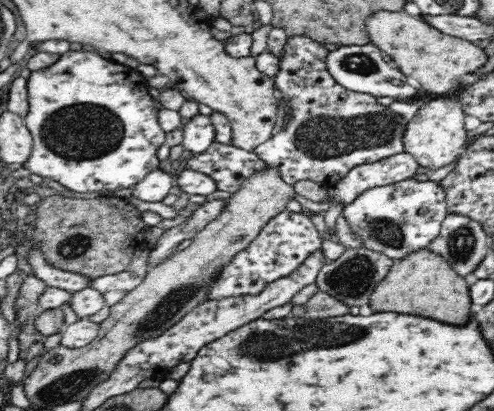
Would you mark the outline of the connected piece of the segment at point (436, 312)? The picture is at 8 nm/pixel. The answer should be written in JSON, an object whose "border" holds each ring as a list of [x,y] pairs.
{"border":[[[429,246],[409,250],[394,262],[384,279],[375,287],[370,307],[373,311],[393,311],[393,313],[415,313],[423,317],[433,317],[443,323],[463,325],[469,317],[469,285],[453,268],[453,264],[431,250]]]}

